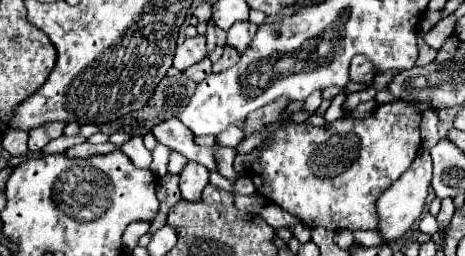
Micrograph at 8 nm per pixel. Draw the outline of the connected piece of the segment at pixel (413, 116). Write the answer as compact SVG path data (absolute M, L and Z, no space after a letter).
M280 97L278 101L272 101L270 105L264 105L262 109L252 111L248 115L246 125L244 125L244 135L254 135L266 131L274 123L284 125L268 133L272 137L270 145L260 145L260 155L256 161L252 161L250 169L246 171L252 183L256 185L256 191L282 207L284 211L292 213L298 217L306 227L324 227L328 231L338 231L338 229L376 229L379 218L376 209L378 197L408 169L408 165L414 161L418 149L420 149L420 113L404 103L404 101L394 101L376 107L370 117L364 119L336 119L328 123L326 127L316 127L310 123L292 123L290 115L284 115L284 109L290 101L286 97Z

